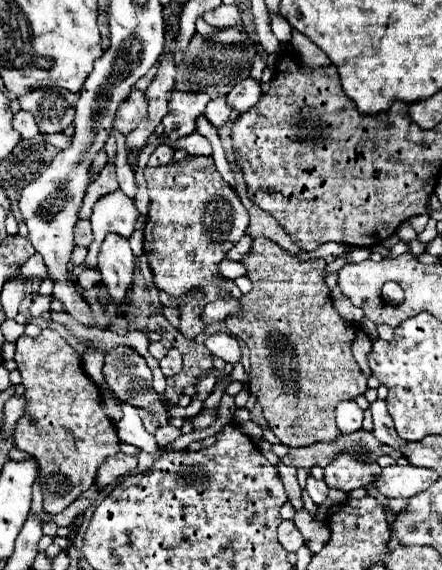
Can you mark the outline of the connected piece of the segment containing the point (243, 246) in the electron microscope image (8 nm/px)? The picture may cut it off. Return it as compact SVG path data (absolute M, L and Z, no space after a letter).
M243 237L243 239L233 247L233 251L229 253L229 259L231 259L231 261L243 261L243 257L247 255L249 249L251 249L251 239L249 239L249 237Z

